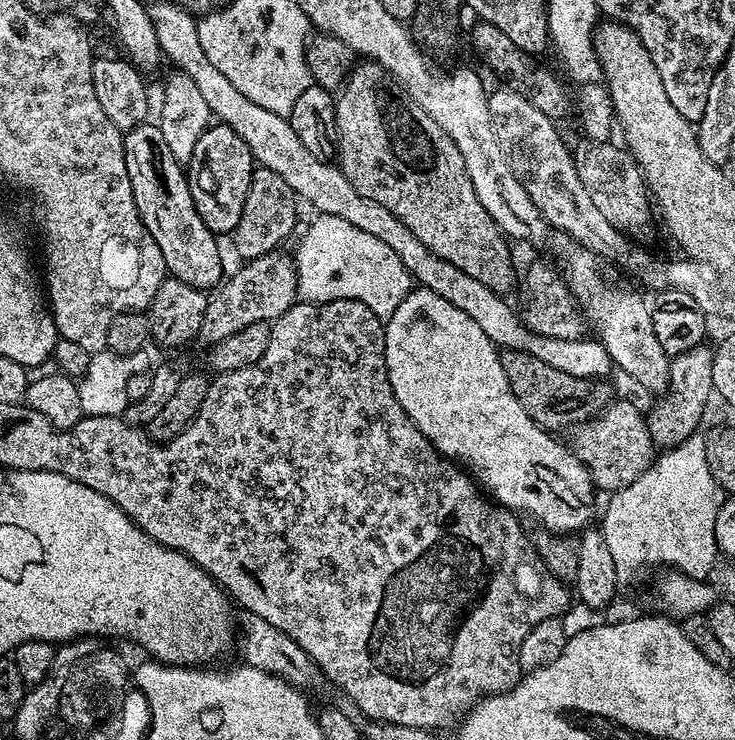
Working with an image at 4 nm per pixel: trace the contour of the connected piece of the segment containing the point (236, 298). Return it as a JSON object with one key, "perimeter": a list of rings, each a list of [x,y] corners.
{"perimeter":[[[282,250],[267,252],[256,259],[245,261],[240,267],[240,270],[223,281],[209,299],[196,339],[204,348],[230,338],[252,322],[274,322],[297,301],[296,266],[290,254],[286,255]]]}

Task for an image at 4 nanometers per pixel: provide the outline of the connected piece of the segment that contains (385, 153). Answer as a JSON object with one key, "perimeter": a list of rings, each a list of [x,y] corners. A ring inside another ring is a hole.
{"perimeter":[[[364,60],[357,63],[352,71],[349,72],[348,78],[344,82],[344,87],[339,89],[338,95],[335,97],[335,102],[338,167],[350,182],[350,186],[354,186],[354,190],[358,190],[358,194],[362,194],[366,198],[386,206],[386,210],[390,210],[390,214],[394,214],[399,218],[410,230],[410,234],[414,234],[414,238],[418,238],[418,242],[422,242],[422,246],[426,246],[438,258],[458,266],[458,270],[470,274],[470,278],[478,278],[478,282],[482,282],[487,288],[493,288],[498,294],[505,291],[503,288],[510,287],[512,284],[512,252],[508,249],[509,241],[504,233],[501,232],[499,226],[492,221],[490,214],[486,214],[486,206],[482,206],[482,202],[478,202],[478,194],[474,194],[474,186],[466,174],[466,166],[464,165],[462,154],[458,150],[458,146],[454,146],[450,134],[446,134],[446,130],[442,130],[442,126],[438,126],[438,122],[434,122],[434,118],[430,118],[430,114],[426,114],[426,110],[422,110],[422,106],[418,106],[408,97],[400,81],[391,76],[382,65],[375,64],[372,60]]]}

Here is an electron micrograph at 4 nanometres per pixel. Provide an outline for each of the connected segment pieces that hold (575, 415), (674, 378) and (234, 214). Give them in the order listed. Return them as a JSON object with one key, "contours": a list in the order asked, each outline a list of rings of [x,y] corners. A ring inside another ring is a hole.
{"contours":[[[[509,348],[500,352],[500,361],[502,370],[506,370],[506,382],[510,382],[514,398],[518,398],[532,421],[545,430],[571,429],[584,420],[592,419],[613,399],[611,386],[604,384],[608,382],[565,374],[562,370],[542,362],[542,358],[534,358],[525,352]]],[[[708,346],[692,348],[689,352],[683,352],[671,357],[666,387],[659,397],[660,400],[652,408],[652,413],[647,413],[646,419],[650,438],[653,445],[660,450],[669,450],[686,442],[691,436],[697,435],[696,427],[704,416],[704,407],[708,399],[713,399],[714,389],[712,386],[712,353],[713,349]]],[[[213,123],[198,138],[192,160],[186,164],[188,185],[202,222],[213,234],[231,234],[238,226],[242,206],[246,206],[253,167],[254,161],[246,142],[242,142],[230,126]]]]}

